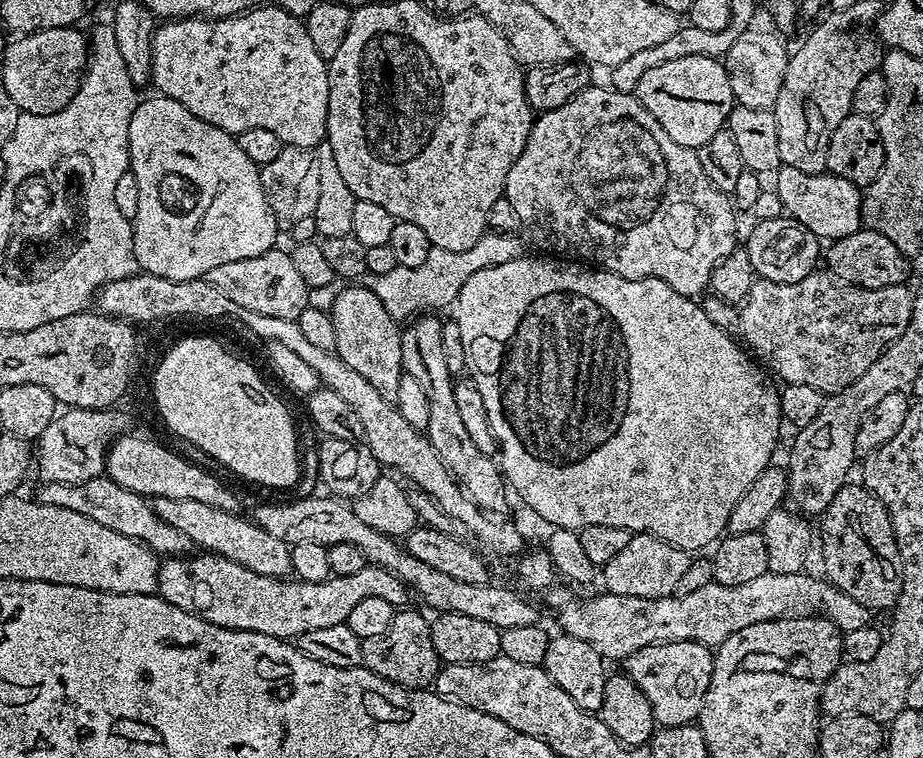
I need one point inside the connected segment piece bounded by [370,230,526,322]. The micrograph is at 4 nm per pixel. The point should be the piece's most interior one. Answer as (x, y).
(406, 292)

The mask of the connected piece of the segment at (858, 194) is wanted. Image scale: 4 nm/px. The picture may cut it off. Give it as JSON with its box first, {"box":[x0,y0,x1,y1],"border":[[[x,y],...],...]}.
{"box":[774,166,862,242],"border":[[[781,166],[774,173],[774,191],[782,202],[785,213],[810,230],[821,241],[831,242],[846,238],[862,227],[862,192],[855,184],[831,174],[806,174],[794,166]]]}

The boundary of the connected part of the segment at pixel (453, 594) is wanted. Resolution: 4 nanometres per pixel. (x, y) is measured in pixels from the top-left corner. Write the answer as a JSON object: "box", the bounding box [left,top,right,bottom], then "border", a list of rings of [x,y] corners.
{"box":[254,494,537,630],"border":[[[317,494],[305,500],[292,498],[289,504],[260,504],[256,508],[254,519],[262,526],[262,530],[270,530],[270,534],[289,542],[301,540],[327,545],[358,546],[367,563],[390,570],[415,595],[417,592],[430,607],[436,608],[437,613],[470,614],[470,618],[490,622],[490,626],[501,630],[510,626],[530,626],[537,623],[535,606],[526,597],[519,596],[514,589],[495,582],[486,584],[458,582],[458,578],[450,578],[450,574],[442,574],[442,570],[434,570],[434,566],[426,566],[426,562],[414,558],[414,554],[410,554],[399,539],[374,530],[374,526],[366,526],[366,522],[362,522],[362,518],[354,514],[351,503],[331,494]]]}

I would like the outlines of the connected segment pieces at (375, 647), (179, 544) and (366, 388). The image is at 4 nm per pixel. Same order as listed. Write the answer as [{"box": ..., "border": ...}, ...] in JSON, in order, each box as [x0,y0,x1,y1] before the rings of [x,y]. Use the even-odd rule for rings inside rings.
[{"box":[362,608,442,690],"border":[[[407,608],[397,611],[394,622],[390,622],[390,630],[386,630],[386,634],[362,640],[363,667],[403,688],[428,690],[435,685],[442,667],[438,650],[434,650],[432,620],[412,608]]]},{"box":[38,474,194,558],"border":[[[107,474],[95,476],[86,482],[77,484],[49,483],[38,493],[39,499],[50,506],[69,508],[98,522],[102,526],[110,526],[110,530],[118,530],[120,534],[126,534],[135,540],[141,540],[148,548],[151,548],[160,558],[183,556],[193,551],[194,545],[182,530],[174,530],[162,518],[158,518],[153,501],[142,493],[122,486],[111,480]]]},{"box":[266,314,525,558],"border":[[[266,314],[266,317],[268,317],[267,342],[282,342],[282,346],[287,346],[294,354],[298,354],[298,358],[302,358],[302,362],[306,362],[306,366],[314,370],[317,381],[323,387],[334,390],[344,401],[350,402],[350,406],[354,406],[362,422],[363,443],[367,444],[380,465],[385,469],[393,468],[393,470],[388,469],[393,473],[401,472],[401,474],[396,474],[403,477],[409,485],[410,483],[416,484],[412,486],[431,496],[434,503],[449,518],[459,527],[461,524],[470,535],[477,536],[492,551],[502,556],[513,556],[513,558],[519,557],[525,551],[524,536],[520,533],[519,526],[514,521],[507,520],[507,515],[488,512],[485,508],[480,508],[461,488],[459,481],[452,475],[452,471],[444,465],[427,435],[421,429],[410,426],[410,422],[402,418],[402,414],[397,410],[393,401],[382,398],[382,394],[378,394],[378,389],[372,383],[366,382],[366,378],[358,374],[358,370],[346,366],[346,362],[342,362],[342,358],[335,352],[321,350],[320,347],[312,345],[303,336],[302,329],[299,328],[296,320],[273,318],[271,314]]]}]

